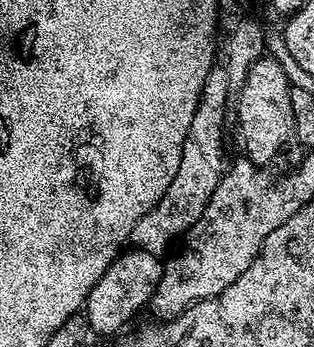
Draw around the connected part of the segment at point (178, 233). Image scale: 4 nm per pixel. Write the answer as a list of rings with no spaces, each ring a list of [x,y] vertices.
[[[214,69],[206,77],[204,88],[200,94],[200,104],[194,113],[194,121],[190,121],[190,133],[186,133],[186,141],[182,145],[182,157],[178,161],[178,173],[174,173],[174,181],[170,181],[170,189],[162,193],[162,197],[134,225],[131,242],[141,251],[149,251],[163,256],[172,242],[179,240],[202,217],[221,175],[226,170],[224,159],[224,122],[230,119],[228,103],[230,88],[228,73],[224,69]]]

